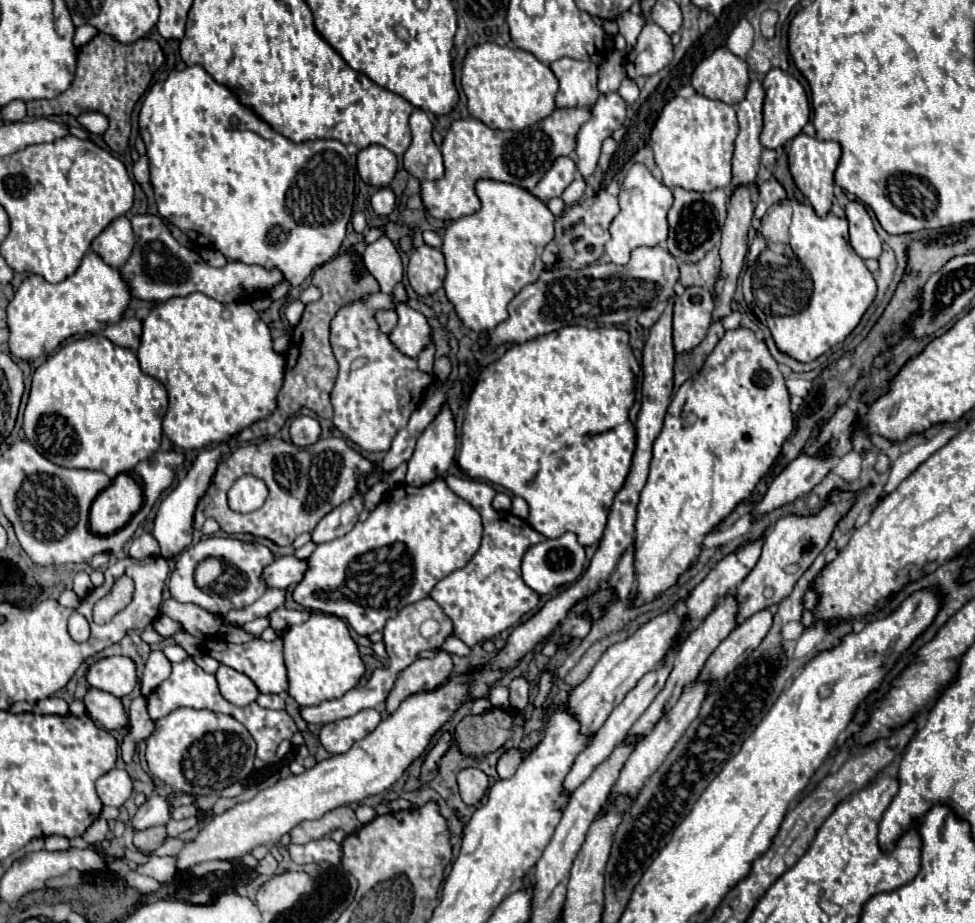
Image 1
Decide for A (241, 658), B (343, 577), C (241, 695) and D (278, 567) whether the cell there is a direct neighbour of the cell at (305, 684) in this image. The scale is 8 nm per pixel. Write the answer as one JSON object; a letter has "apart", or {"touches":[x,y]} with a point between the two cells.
{"A":{"touches":[284,664]},"B":{"touches":[333,615]},"C":"apart","D":"apart"}

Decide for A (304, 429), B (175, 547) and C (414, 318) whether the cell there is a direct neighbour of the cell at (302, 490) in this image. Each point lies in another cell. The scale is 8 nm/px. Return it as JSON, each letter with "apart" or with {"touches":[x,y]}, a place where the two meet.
{"A":{"touches":[306,446]},"B":{"touches":[205,491]},"C":"apart"}

